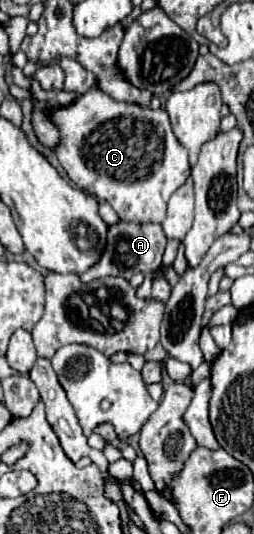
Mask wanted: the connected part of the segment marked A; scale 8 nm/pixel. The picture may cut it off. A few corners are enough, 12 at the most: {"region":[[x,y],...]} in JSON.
{"region":[[120,220],[80,280],[130,280],[162,264],[160,224]]}

